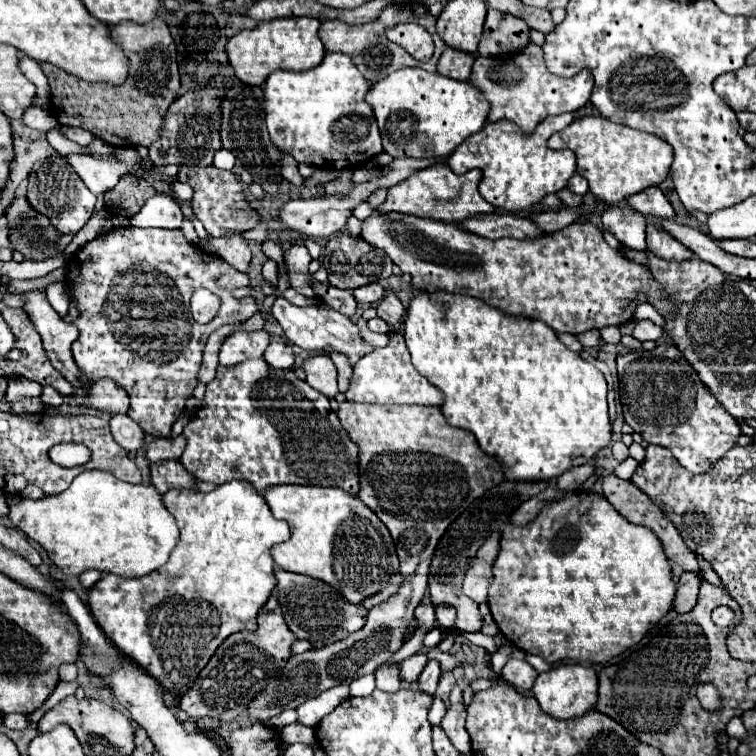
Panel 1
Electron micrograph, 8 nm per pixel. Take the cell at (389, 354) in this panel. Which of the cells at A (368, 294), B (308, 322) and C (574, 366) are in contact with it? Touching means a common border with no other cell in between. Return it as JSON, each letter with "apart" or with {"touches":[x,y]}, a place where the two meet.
{"A":"apart","B":{"touches":[364,355]},"C":{"touches":[420,373]}}

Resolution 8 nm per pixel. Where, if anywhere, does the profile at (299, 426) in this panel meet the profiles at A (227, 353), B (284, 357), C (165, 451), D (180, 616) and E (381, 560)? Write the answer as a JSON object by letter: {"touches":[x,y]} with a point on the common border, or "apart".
{"A":{"touches":[239,362]},"B":{"touches":[274,367]},"C":{"touches":[184,447]},"D":{"touches":[241,480]},"E":{"touches":[312,485]}}

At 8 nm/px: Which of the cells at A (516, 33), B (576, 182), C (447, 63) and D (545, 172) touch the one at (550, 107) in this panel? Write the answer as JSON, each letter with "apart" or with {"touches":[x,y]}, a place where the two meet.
{"A":{"touches":[501,55]},"B":"apart","C":{"touches":[471,68]},"D":{"touches":[534,127]}}

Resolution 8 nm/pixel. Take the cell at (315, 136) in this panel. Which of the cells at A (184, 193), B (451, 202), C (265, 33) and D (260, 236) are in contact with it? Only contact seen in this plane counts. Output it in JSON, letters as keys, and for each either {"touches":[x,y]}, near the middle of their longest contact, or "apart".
{"A":"apart","B":"apart","C":{"touches":[295,71]},"D":"apart"}

